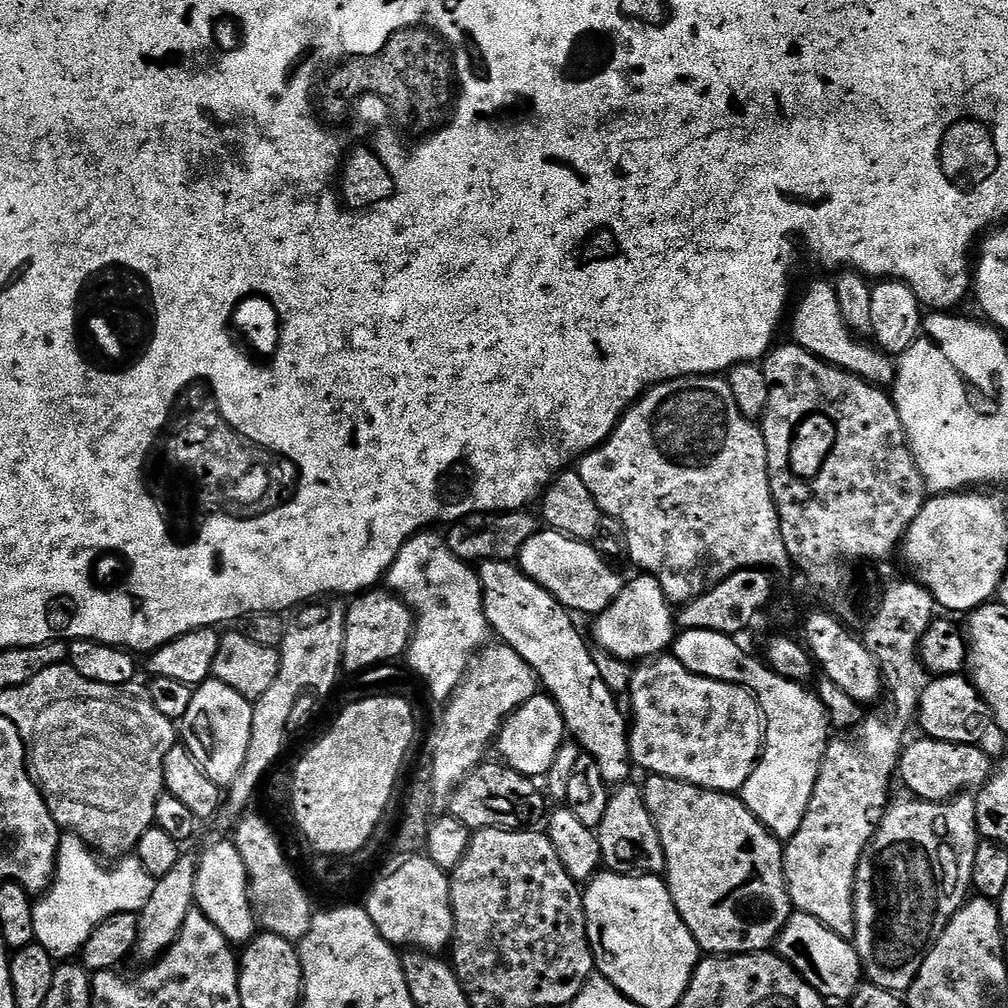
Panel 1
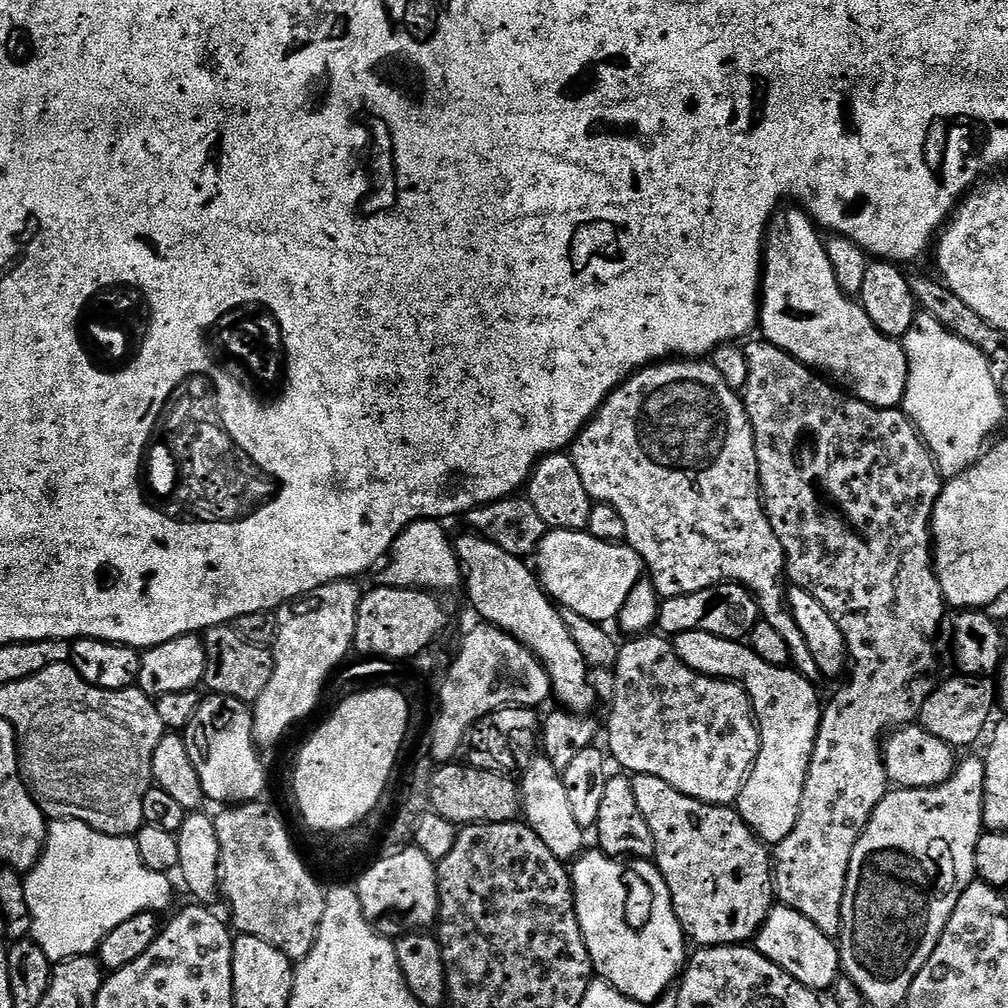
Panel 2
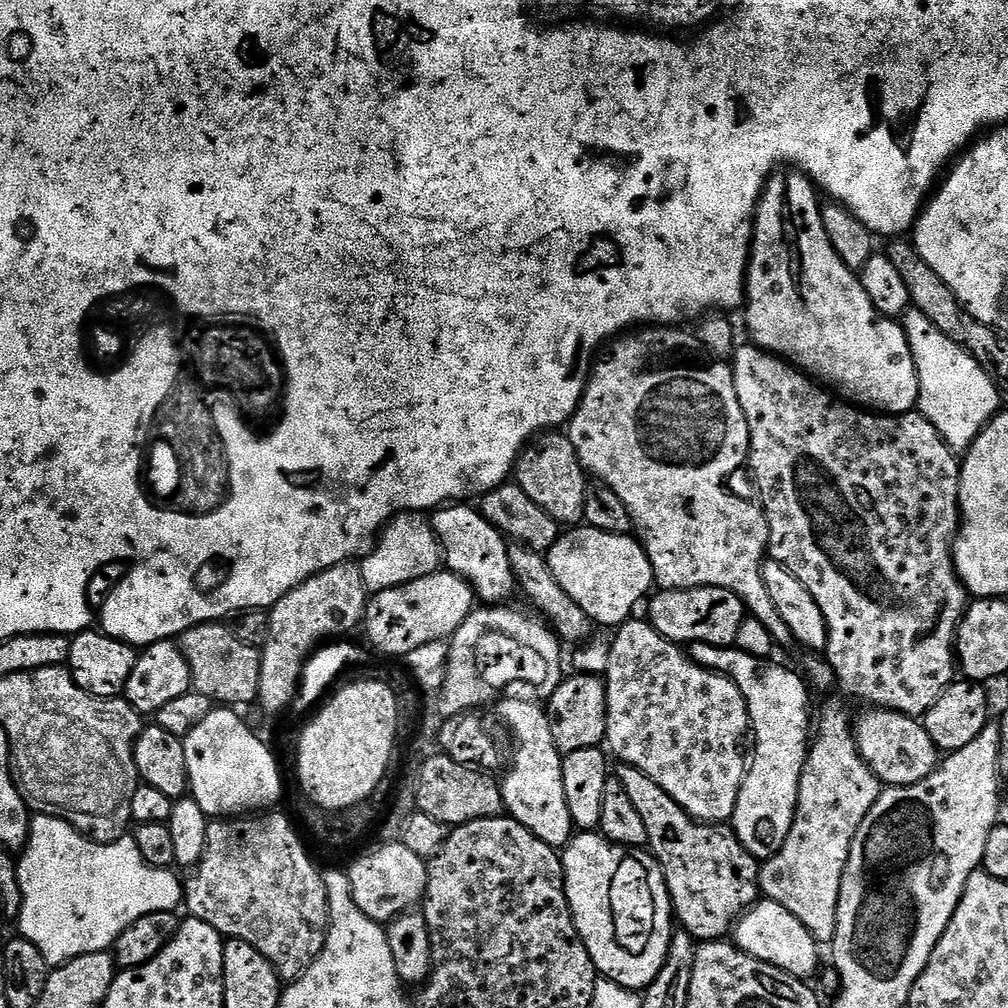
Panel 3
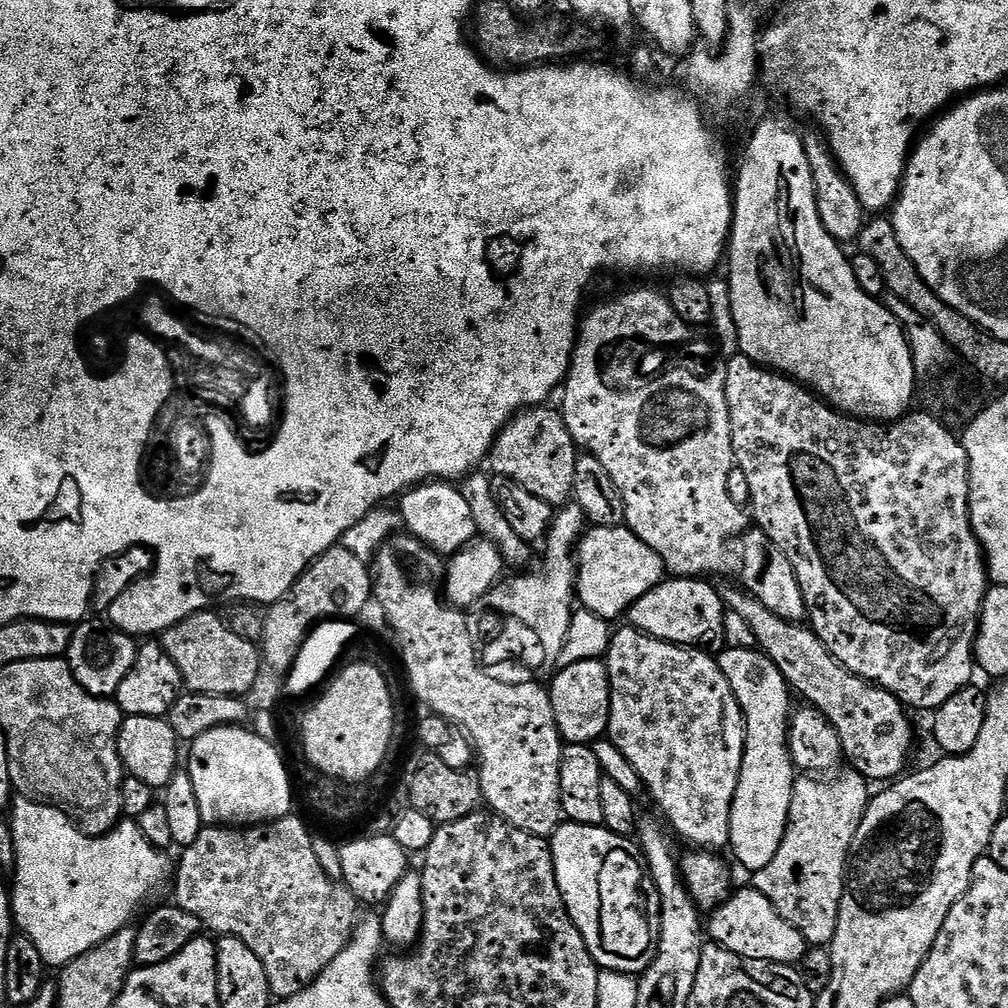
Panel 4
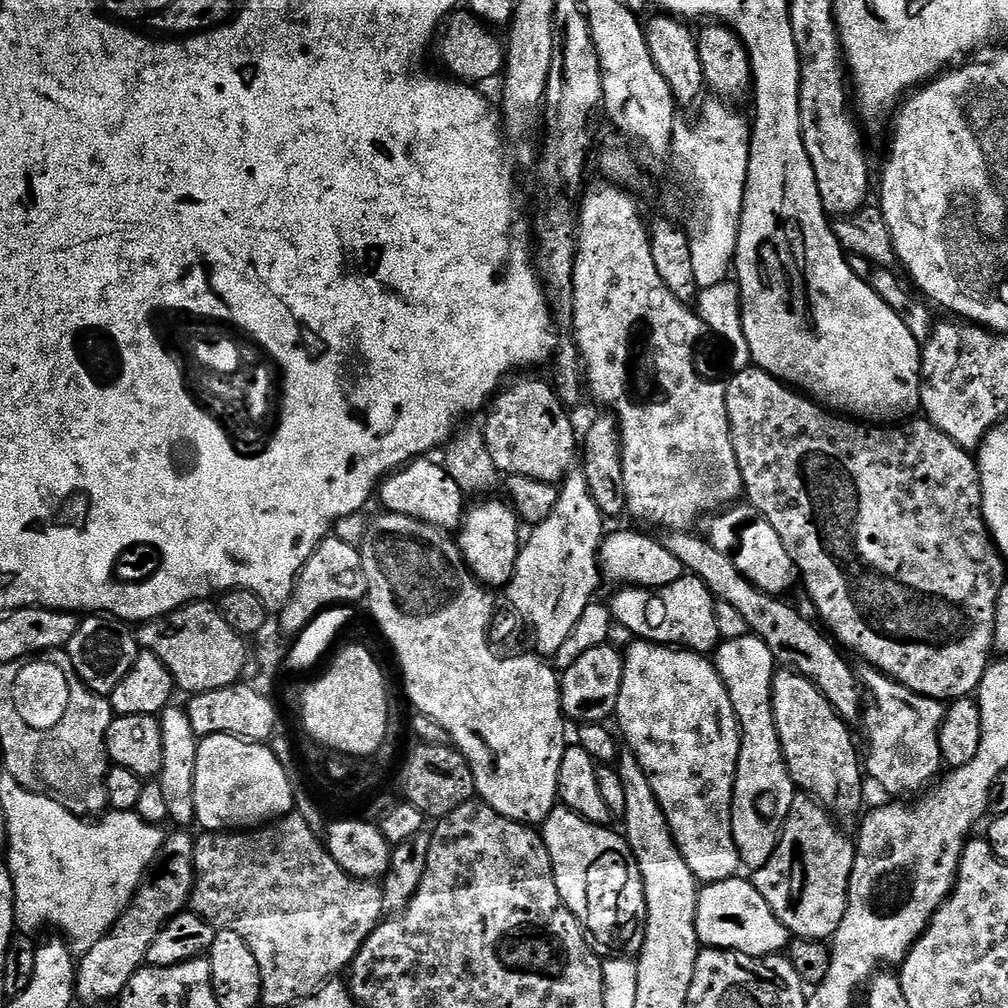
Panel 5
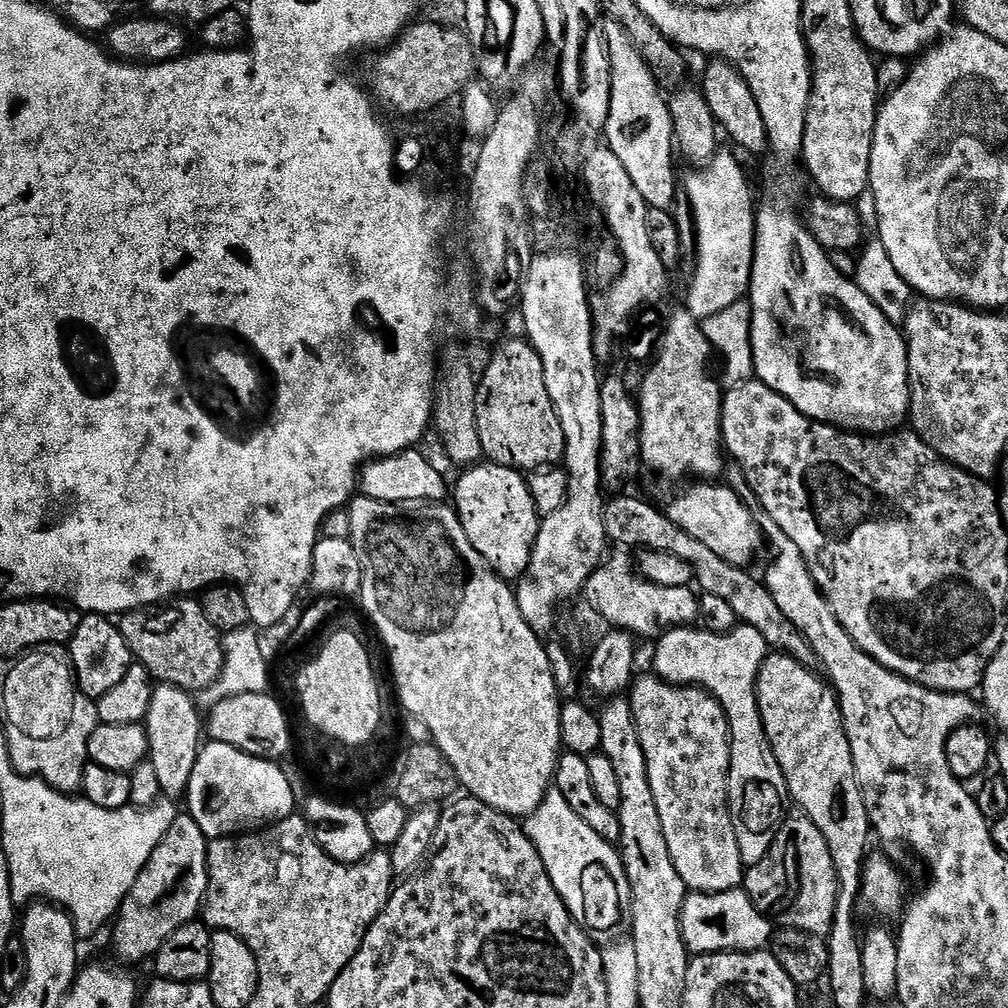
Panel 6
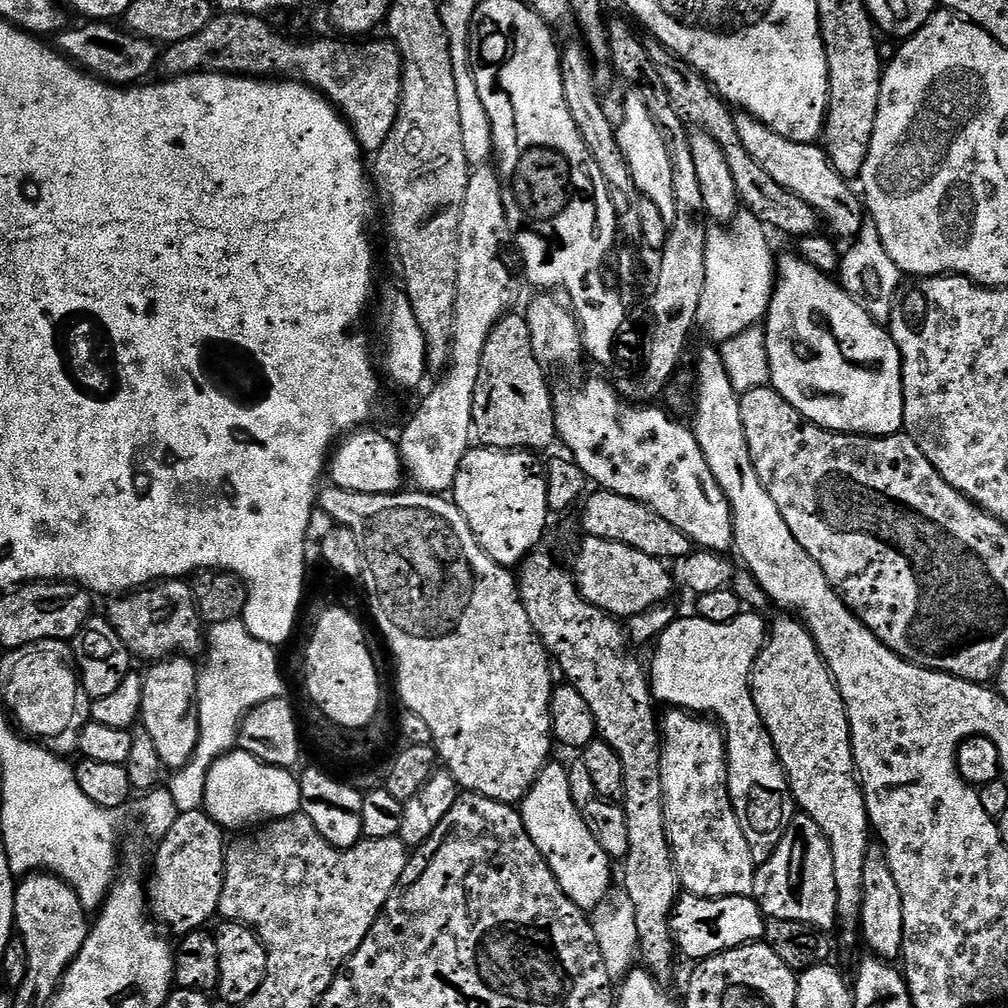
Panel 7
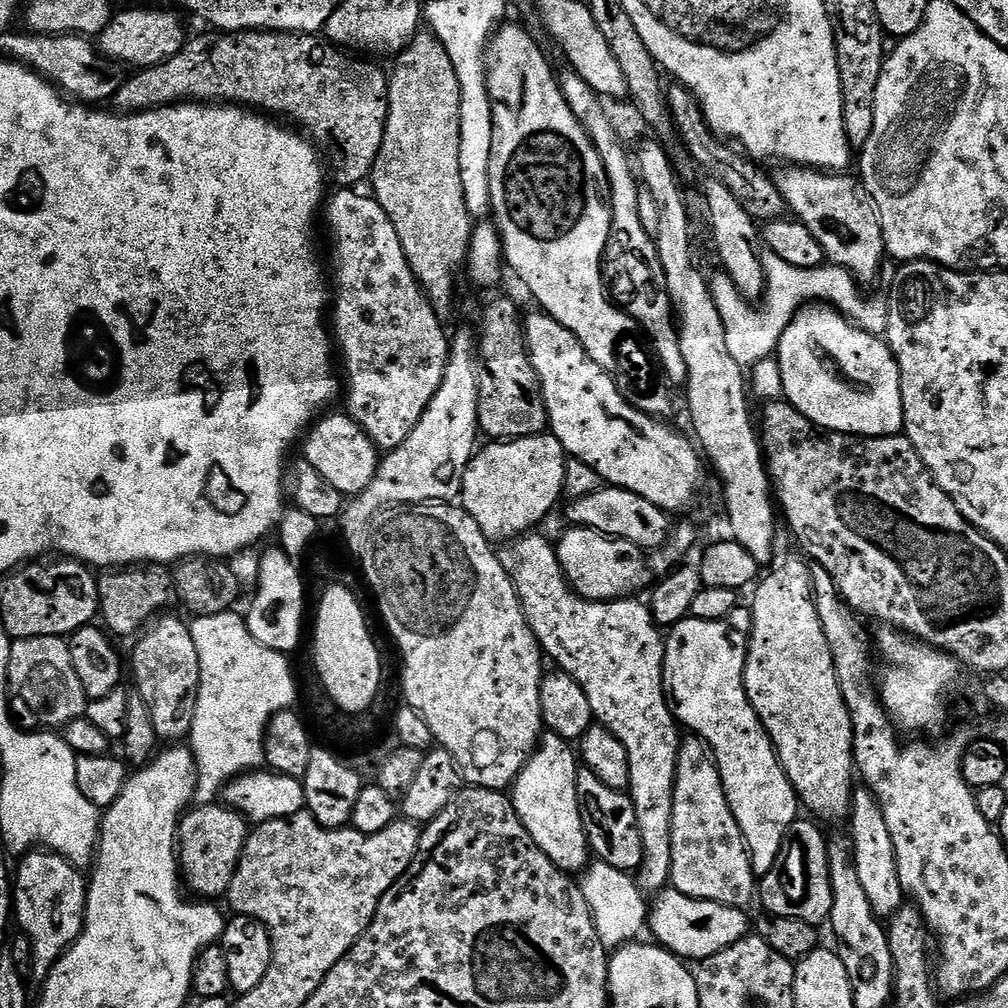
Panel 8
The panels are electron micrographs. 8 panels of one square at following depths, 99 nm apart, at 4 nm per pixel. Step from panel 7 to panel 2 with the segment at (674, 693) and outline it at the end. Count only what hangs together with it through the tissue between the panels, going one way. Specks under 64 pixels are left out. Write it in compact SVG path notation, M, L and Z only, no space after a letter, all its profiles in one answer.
M687 632L674 637L674 647L678 658L682 658L682 662L690 670L703 672L705 676L715 676L717 680L730 680L739 684L748 695L748 701L752 704L752 715L756 717L760 730L760 753L756 755L752 771L748 773L748 779L740 791L738 811L752 833L764 841L765 845L781 844L798 822L802 790L806 786L806 774L810 758L814 754L814 742L818 738L822 700L816 697L817 685L802 678L802 674L791 666L779 668L770 666L770 662L762 662L762 658L754 654L751 646L739 640L718 638L705 632Z

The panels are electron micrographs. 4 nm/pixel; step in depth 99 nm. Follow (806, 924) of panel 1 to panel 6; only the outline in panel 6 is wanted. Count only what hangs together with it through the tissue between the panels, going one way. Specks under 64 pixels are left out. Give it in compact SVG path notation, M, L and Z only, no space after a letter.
M743 890L735 892L692 892L684 897L680 925L689 953L759 952L769 947L774 925L754 906Z

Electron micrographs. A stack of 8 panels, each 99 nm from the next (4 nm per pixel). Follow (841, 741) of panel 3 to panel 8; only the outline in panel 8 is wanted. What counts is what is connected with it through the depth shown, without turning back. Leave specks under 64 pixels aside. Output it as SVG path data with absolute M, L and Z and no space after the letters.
M798 818L788 827L776 865L759 881L758 900L764 903L765 913L782 918L802 918L802 922L820 926L832 914L832 871L828 865L830 844L820 833L821 825L808 820Z

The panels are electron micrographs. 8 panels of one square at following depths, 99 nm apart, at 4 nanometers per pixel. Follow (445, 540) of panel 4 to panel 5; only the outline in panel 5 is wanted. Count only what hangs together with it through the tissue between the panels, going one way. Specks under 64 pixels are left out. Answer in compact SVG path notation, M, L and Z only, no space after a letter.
M417 458L411 464L385 476L379 489L378 500L384 503L383 511L393 516L409 516L421 520L435 528L443 528L452 534L463 525L466 515L466 493L450 478L443 463L432 461L432 458Z

